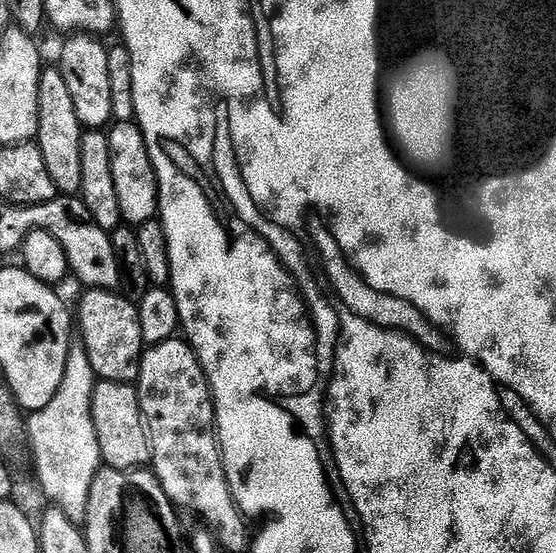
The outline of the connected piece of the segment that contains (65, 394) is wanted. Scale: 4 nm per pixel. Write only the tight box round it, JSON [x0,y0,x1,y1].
[26,342,101,524]

